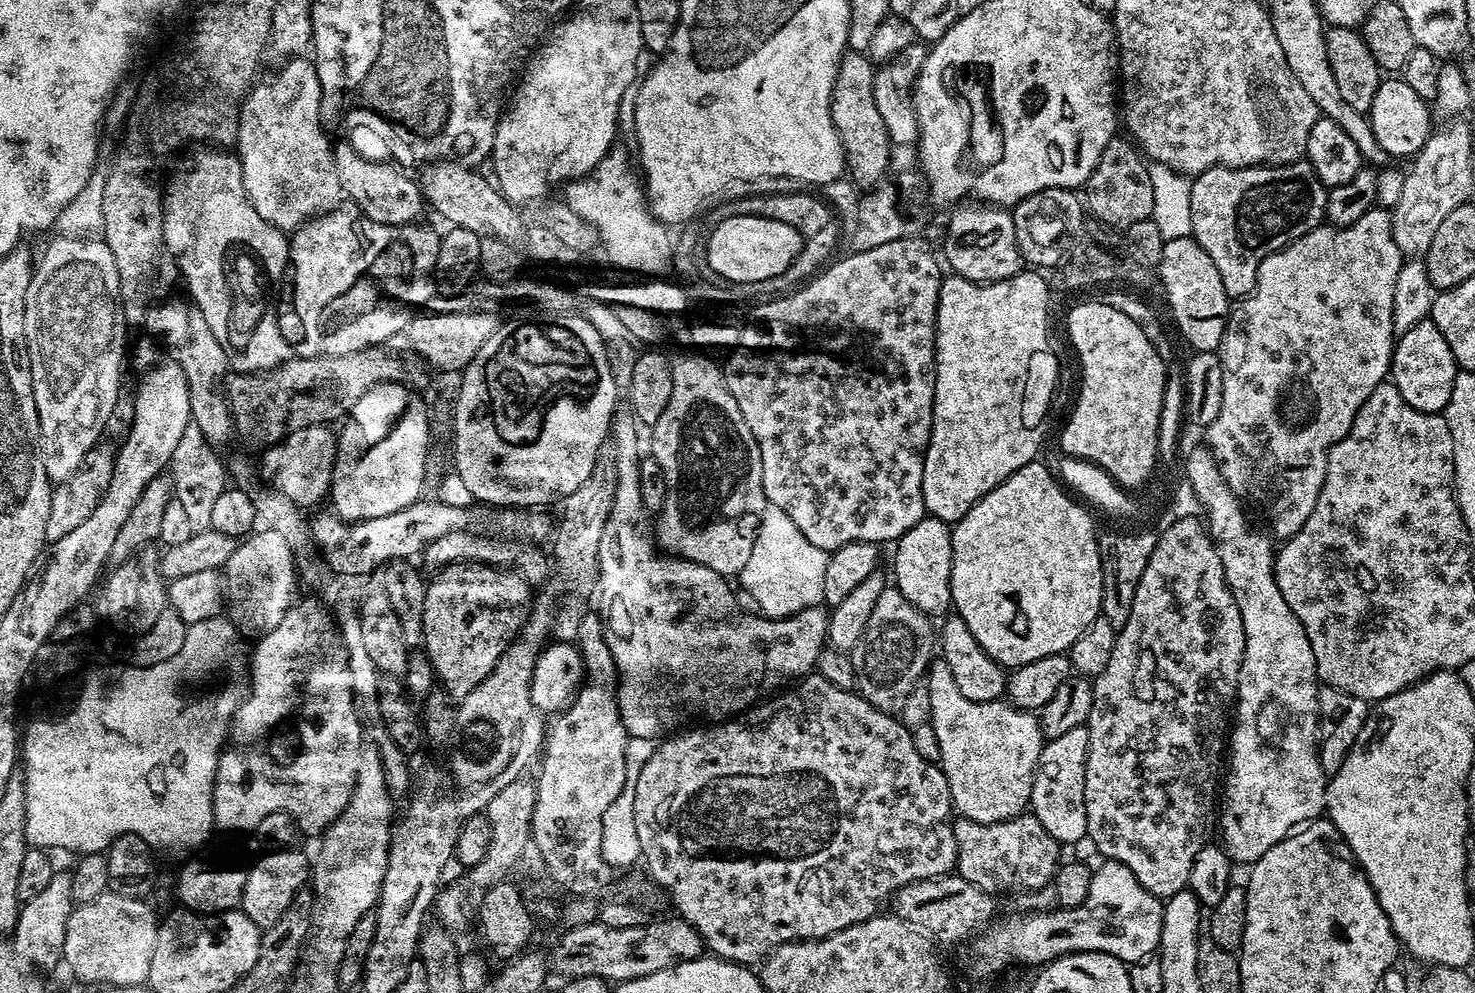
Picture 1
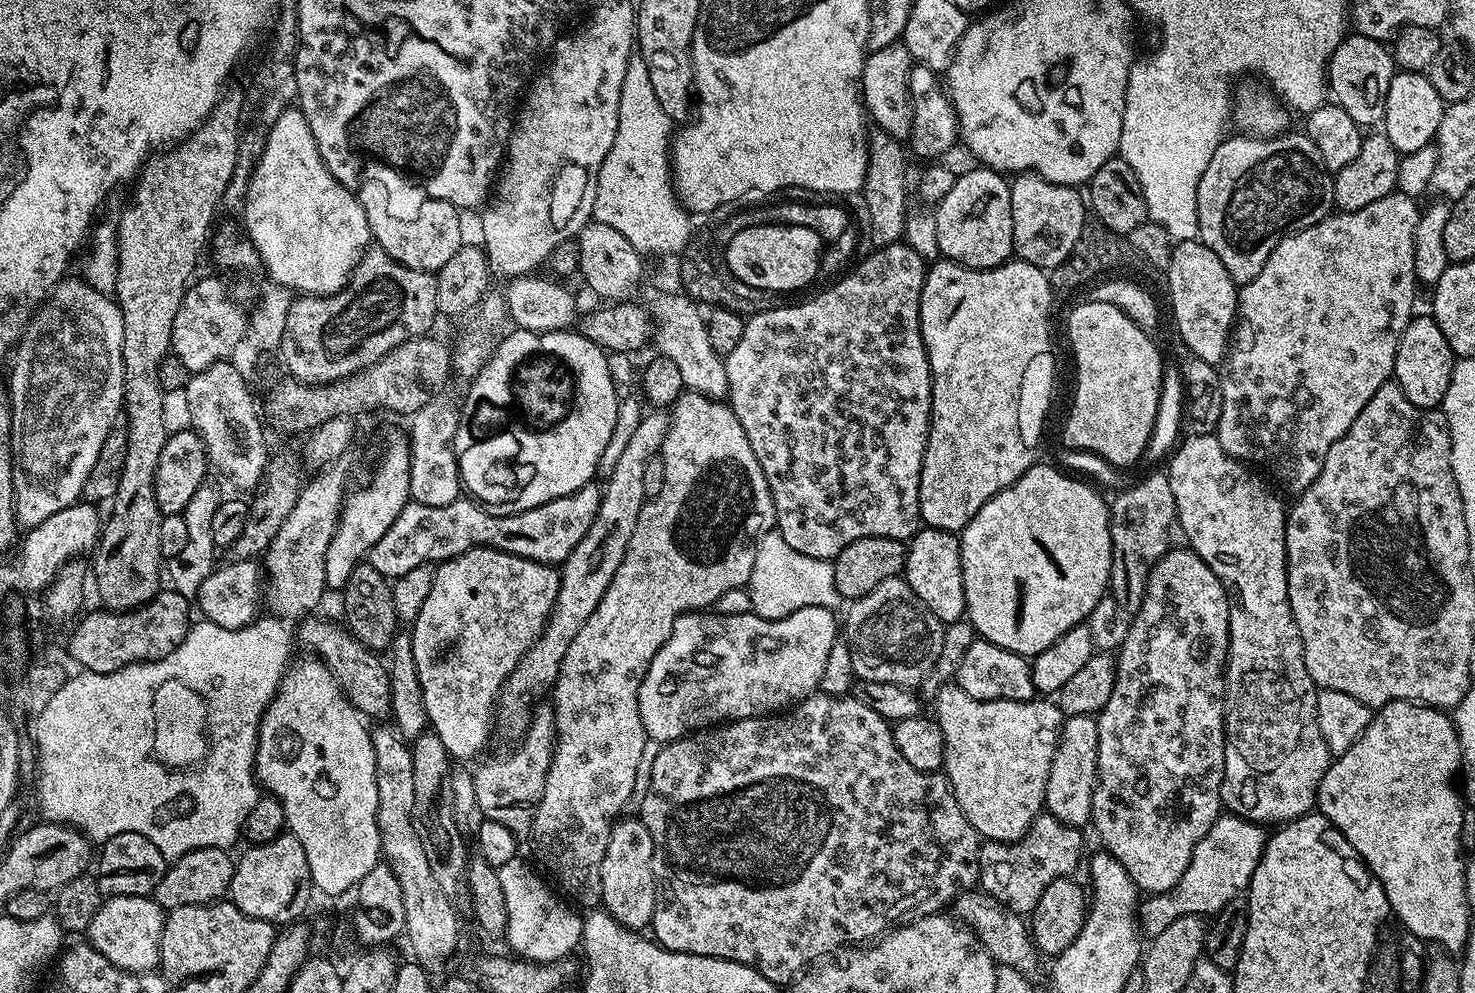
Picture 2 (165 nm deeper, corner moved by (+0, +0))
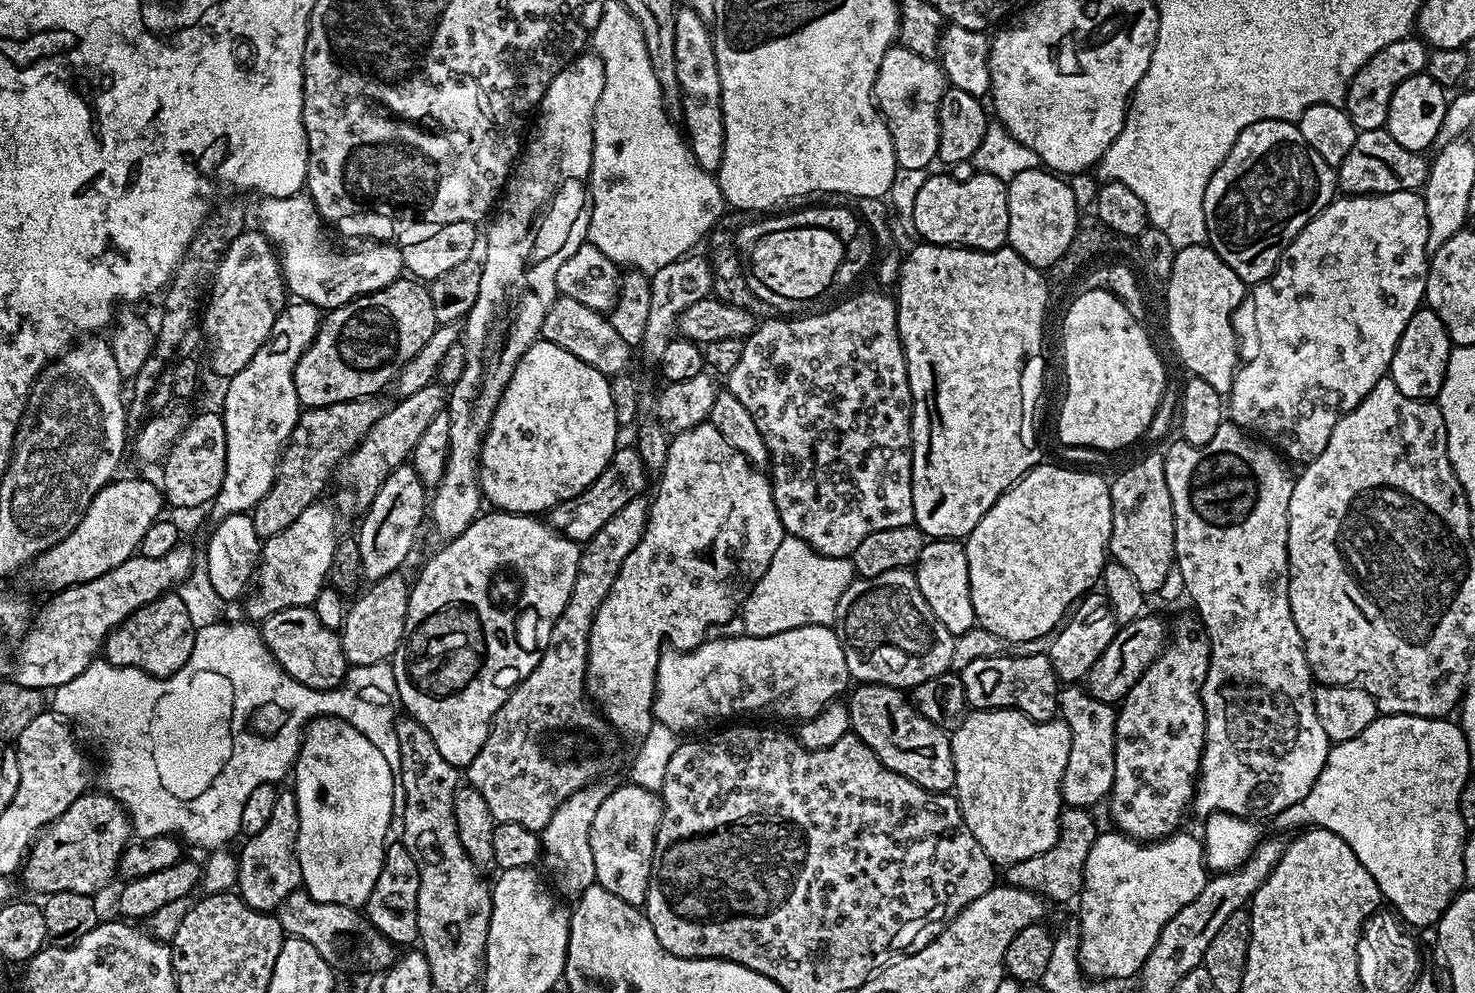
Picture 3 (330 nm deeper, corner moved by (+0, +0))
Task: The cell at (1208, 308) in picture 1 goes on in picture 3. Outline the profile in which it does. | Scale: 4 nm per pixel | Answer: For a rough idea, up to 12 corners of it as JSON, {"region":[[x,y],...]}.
{"region":[[1207,243],[1166,277],[1168,336],[1226,394],[1246,285]]}

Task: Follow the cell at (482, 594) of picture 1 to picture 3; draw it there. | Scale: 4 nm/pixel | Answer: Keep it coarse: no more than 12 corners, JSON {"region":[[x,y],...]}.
{"region":[[488,510],[408,594],[398,700],[457,770],[538,666],[581,545]]}

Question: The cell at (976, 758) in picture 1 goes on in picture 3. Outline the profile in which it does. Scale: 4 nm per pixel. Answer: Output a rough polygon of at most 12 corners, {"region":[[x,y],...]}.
{"region":[[972,710],[956,804],[1007,866],[1060,838],[1063,718]]}

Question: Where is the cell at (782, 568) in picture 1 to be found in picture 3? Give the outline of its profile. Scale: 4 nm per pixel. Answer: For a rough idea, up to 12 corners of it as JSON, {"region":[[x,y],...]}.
{"region":[[785,535],[743,631],[835,625],[851,559]]}

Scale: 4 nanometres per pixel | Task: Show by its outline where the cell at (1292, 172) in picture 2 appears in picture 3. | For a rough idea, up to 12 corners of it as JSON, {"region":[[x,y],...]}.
{"region":[[1290,120],[1238,134],[1204,195],[1246,286],[1337,195]]}

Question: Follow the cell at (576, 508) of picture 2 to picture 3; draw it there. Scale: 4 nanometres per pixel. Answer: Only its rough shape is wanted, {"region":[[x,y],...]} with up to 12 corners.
{"region":[[617,447],[585,492],[551,509],[551,527],[587,542],[645,495],[636,447]]}

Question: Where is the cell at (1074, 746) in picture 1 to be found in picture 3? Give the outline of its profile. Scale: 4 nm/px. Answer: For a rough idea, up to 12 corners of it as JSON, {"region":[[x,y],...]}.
{"region":[[1060,689],[1067,807],[1095,809],[1114,782],[1117,709]]}

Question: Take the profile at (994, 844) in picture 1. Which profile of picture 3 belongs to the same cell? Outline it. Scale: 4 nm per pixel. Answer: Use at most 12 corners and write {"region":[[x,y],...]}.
{"region":[[1065,807],[1060,838],[1007,865],[1007,883],[1048,902],[1084,891],[1093,813]]}

